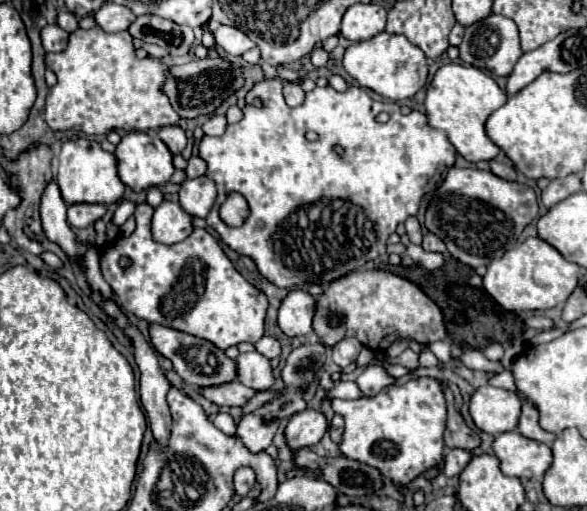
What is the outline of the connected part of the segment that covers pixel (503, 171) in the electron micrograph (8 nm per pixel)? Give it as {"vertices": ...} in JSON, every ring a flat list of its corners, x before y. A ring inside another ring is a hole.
{"vertices":[[490,160,490,170,500,176,500,178,506,178,506,180,516,180,516,172,512,166,506,166,506,164,500,164,496,160]]}

